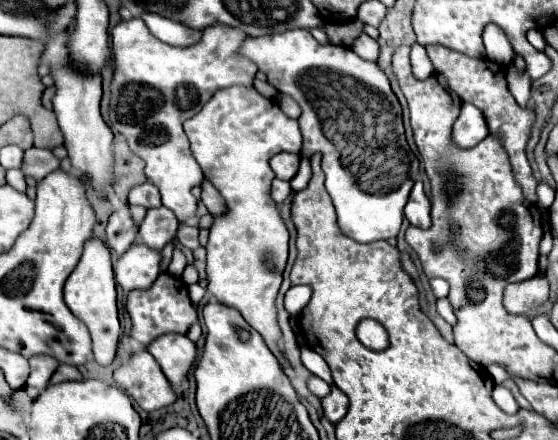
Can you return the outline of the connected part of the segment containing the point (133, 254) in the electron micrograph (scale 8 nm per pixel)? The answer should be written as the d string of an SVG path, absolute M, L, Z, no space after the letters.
M133 244L113 266L117 284L125 292L149 288L159 276L159 262L161 252L151 252L145 244Z

